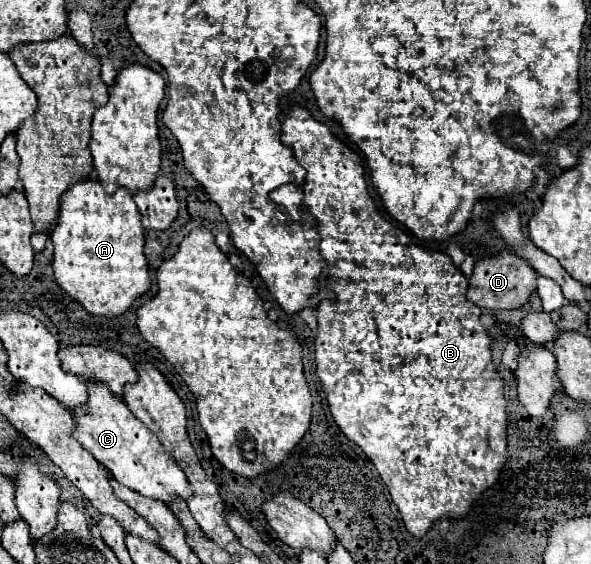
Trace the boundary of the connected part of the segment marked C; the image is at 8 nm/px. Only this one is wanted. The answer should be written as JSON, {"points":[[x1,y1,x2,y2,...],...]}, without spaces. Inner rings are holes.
{"points":[[85,383,89,387,89,403,87,407,71,411,77,419,73,437,113,475,113,479,137,491,139,495,161,501,165,505,171,505,175,499,189,501,189,497,193,497,193,489,181,467,173,461,171,455,165,453,159,439,149,429,145,429,143,423,129,411,129,407,113,393,109,393,103,383]]}

